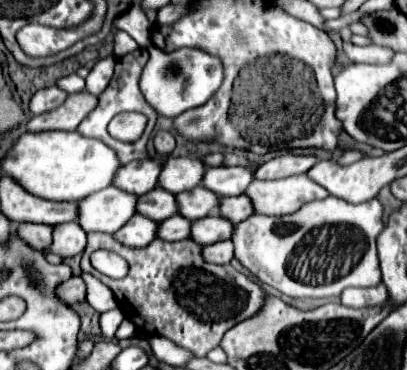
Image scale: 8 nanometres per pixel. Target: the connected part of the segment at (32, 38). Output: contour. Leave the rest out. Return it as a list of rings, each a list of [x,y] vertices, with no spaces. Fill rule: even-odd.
[[[28,23],[16,33],[16,41],[20,49],[32,57],[48,57],[56,55],[74,41],[78,41],[84,35],[84,29],[54,29],[40,23]]]

